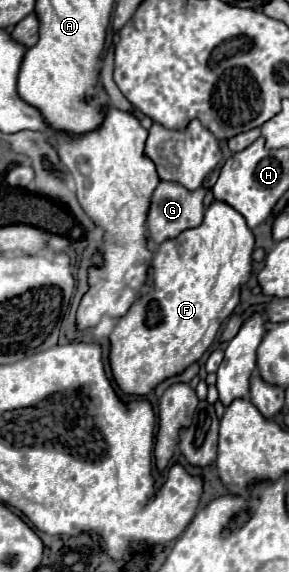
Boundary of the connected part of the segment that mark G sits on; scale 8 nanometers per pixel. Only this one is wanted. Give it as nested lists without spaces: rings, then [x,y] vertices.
[[[159,181],[157,189],[151,195],[151,205],[147,211],[147,233],[149,237],[159,245],[171,237],[177,237],[181,231],[191,229],[201,225],[203,221],[203,197],[205,197],[203,187],[189,191],[185,189],[181,183],[173,183],[173,181]]]

